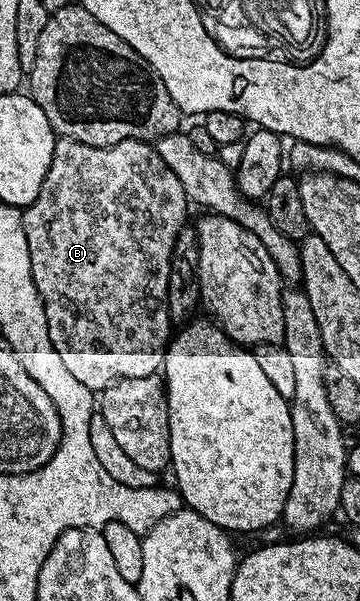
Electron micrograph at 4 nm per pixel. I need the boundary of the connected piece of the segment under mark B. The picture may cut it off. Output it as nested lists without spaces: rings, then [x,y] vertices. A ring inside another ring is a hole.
[[[59,138],[54,145],[52,165],[44,177],[44,185],[40,185],[40,193],[36,193],[36,201],[22,211],[24,237],[28,237],[28,257],[32,261],[32,281],[42,298],[48,321],[48,337],[52,337],[52,345],[56,353],[64,361],[64,366],[78,380],[95,393],[101,393],[121,379],[139,379],[159,374],[166,362],[166,348],[172,338],[172,320],[166,308],[168,297],[168,269],[172,261],[172,249],[176,245],[176,237],[187,226],[186,207],[188,200],[184,193],[184,185],[176,178],[176,173],[164,165],[157,150],[149,142],[140,139],[120,141],[111,147],[93,147],[78,143],[74,139]]]

